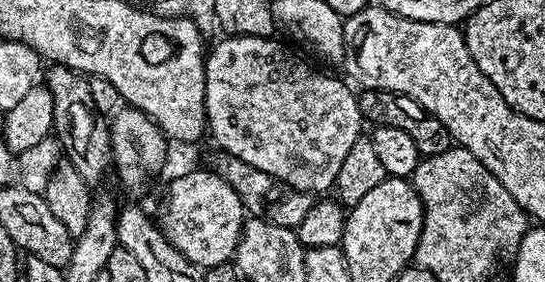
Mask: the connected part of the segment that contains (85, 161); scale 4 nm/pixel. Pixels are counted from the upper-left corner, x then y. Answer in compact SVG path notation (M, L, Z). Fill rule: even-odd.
M53 64L47 70L46 84L54 99L54 136L60 142L60 148L67 164L72 166L90 187L103 179L113 168L112 134L110 125L94 107L94 99L90 95L90 80L85 74L77 73L64 65Z

